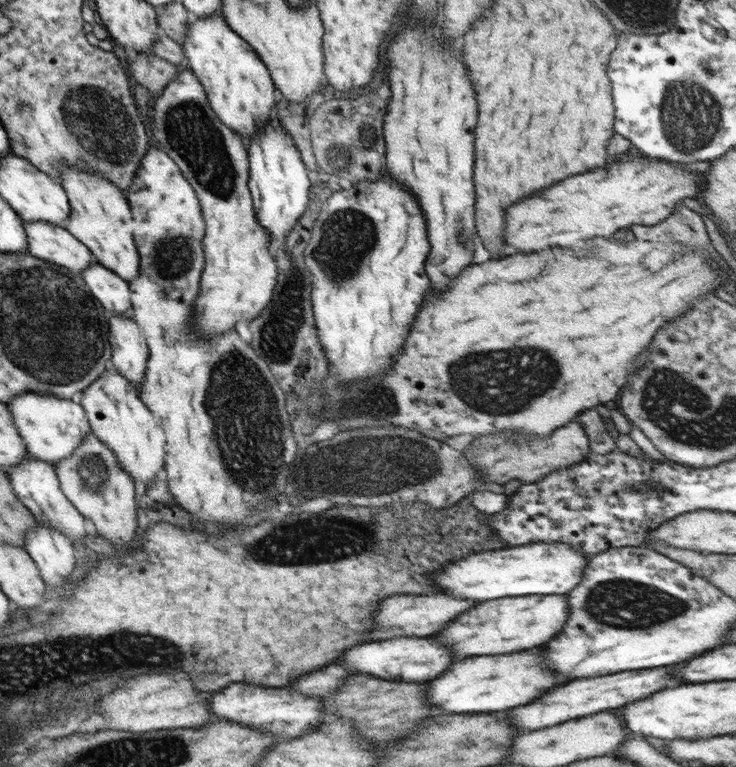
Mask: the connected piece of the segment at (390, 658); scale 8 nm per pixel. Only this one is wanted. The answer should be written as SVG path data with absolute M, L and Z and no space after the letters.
M394 638L386 642L368 642L354 646L338 658L336 664L348 668L350 672L358 672L362 675L371 675L390 681L400 682L427 682L436 678L440 670L446 670L456 658L436 644L432 638Z

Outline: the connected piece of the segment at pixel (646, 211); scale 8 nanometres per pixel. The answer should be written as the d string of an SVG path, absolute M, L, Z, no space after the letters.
M627 156L611 159L608 166L608 176L604 168L598 168L594 172L570 176L566 180L544 192L510 206L510 212L506 210L506 244L514 246L518 252L538 252L546 248L584 248L576 246L576 240L590 240L590 238L610 238L616 230L626 228L630 224L658 224L660 220L668 218L672 210L678 206L682 198L698 198L700 196L703 179L700 174L685 170L683 164L662 160L661 158L640 157L630 160Z

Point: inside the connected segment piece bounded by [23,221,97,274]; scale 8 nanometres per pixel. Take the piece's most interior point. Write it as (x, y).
(56, 244)

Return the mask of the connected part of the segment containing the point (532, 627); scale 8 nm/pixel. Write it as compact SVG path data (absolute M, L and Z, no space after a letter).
M564 594L529 595L526 597L500 598L482 602L460 614L458 620L444 626L434 638L442 642L456 656L490 656L510 654L542 646L556 637L569 617L569 602Z

